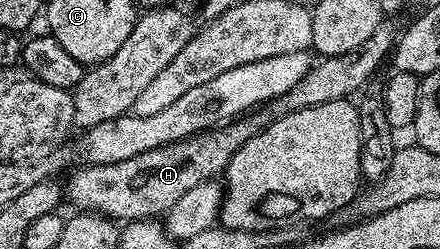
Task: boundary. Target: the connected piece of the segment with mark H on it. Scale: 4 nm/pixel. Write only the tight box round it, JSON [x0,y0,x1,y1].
[63,16,403,220]

